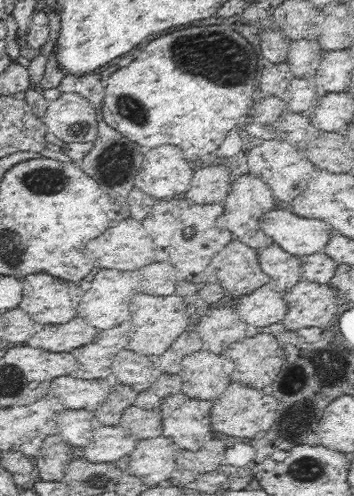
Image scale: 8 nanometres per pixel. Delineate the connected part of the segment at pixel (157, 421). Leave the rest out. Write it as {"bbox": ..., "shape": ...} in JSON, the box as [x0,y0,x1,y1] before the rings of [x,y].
{"bbox":[119,405,163,439],"shape":[[[132,405],[122,412],[119,425],[129,428],[138,439],[156,438],[163,435],[160,416],[159,410],[144,410]]]}

